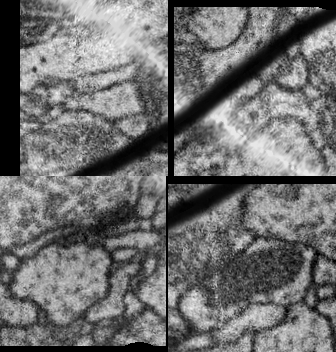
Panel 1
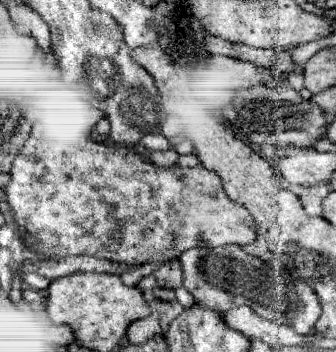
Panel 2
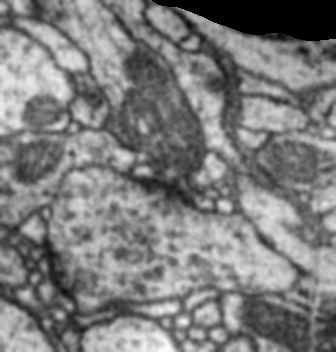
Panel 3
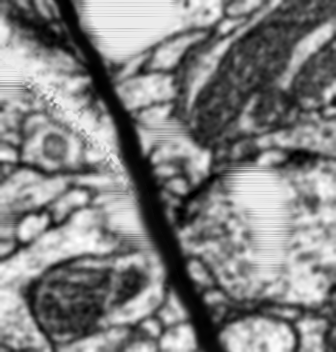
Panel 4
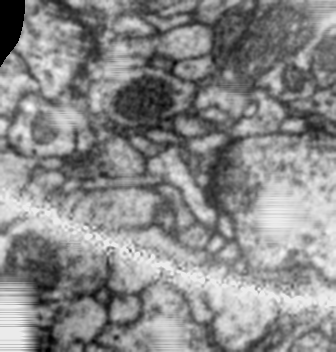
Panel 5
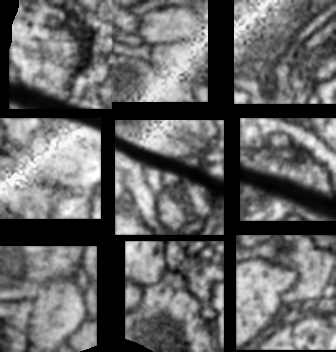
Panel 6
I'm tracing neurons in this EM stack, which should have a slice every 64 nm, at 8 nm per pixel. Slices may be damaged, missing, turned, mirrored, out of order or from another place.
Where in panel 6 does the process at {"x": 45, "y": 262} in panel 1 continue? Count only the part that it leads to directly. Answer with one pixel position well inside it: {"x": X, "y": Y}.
{"x": 247, "y": 294}

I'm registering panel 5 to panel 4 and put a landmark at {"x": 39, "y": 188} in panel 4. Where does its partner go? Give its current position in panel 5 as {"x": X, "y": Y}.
{"x": 24, "y": 163}

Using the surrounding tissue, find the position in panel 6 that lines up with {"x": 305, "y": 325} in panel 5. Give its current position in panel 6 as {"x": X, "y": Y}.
{"x": 311, "y": 311}

